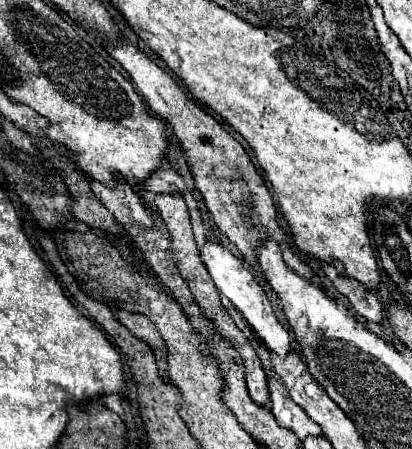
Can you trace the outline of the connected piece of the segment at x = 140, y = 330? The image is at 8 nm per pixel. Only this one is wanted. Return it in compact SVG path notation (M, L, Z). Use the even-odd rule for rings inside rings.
M117 311L115 315L117 315L117 319L119 319L135 337L147 341L147 343L153 347L159 373L161 373L161 377L169 383L169 377L167 377L167 349L165 349L165 345L163 345L163 341L161 341L161 335L159 335L157 327L155 327L145 315L127 313L127 311Z

